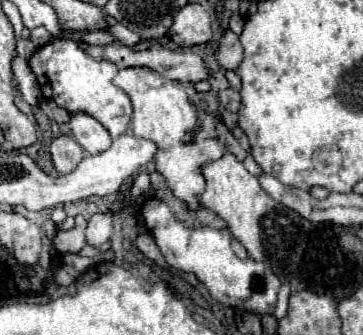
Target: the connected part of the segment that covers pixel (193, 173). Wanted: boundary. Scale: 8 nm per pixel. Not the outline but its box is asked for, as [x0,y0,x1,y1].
[112,67,248,209]

